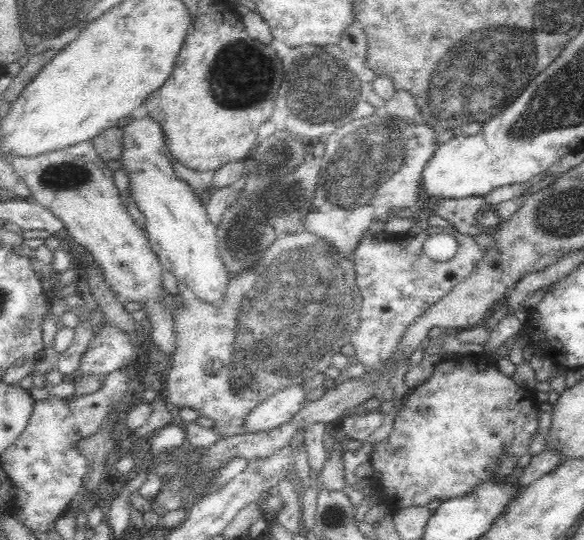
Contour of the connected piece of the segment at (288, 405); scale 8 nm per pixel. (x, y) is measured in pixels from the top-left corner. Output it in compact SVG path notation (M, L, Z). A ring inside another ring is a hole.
M292 385L280 390L280 393L274 394L253 408L244 418L242 428L246 433L254 434L286 424L302 408L302 404L307 402L305 393L300 385Z

